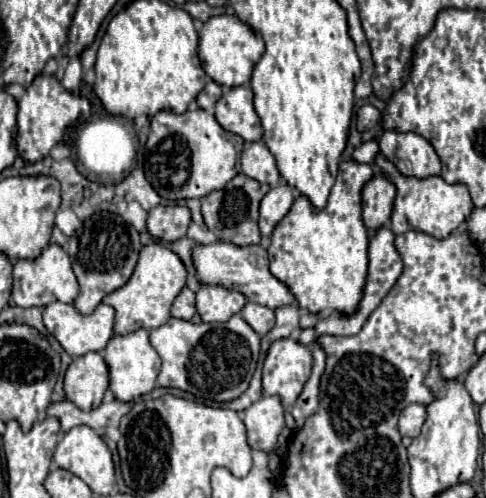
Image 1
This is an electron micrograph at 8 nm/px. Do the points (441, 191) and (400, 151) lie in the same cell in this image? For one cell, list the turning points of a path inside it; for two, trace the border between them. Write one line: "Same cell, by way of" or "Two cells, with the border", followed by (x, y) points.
Two cells, with the border (380, 154), (388, 159), (390, 163), (393, 163), (404, 177), (427, 179), (428, 177), (440, 176)

